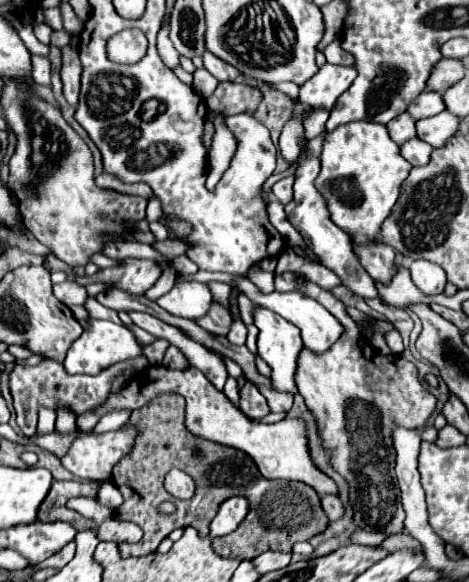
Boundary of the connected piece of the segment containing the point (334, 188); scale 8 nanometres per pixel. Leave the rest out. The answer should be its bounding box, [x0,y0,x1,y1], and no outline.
[314,121,412,245]

